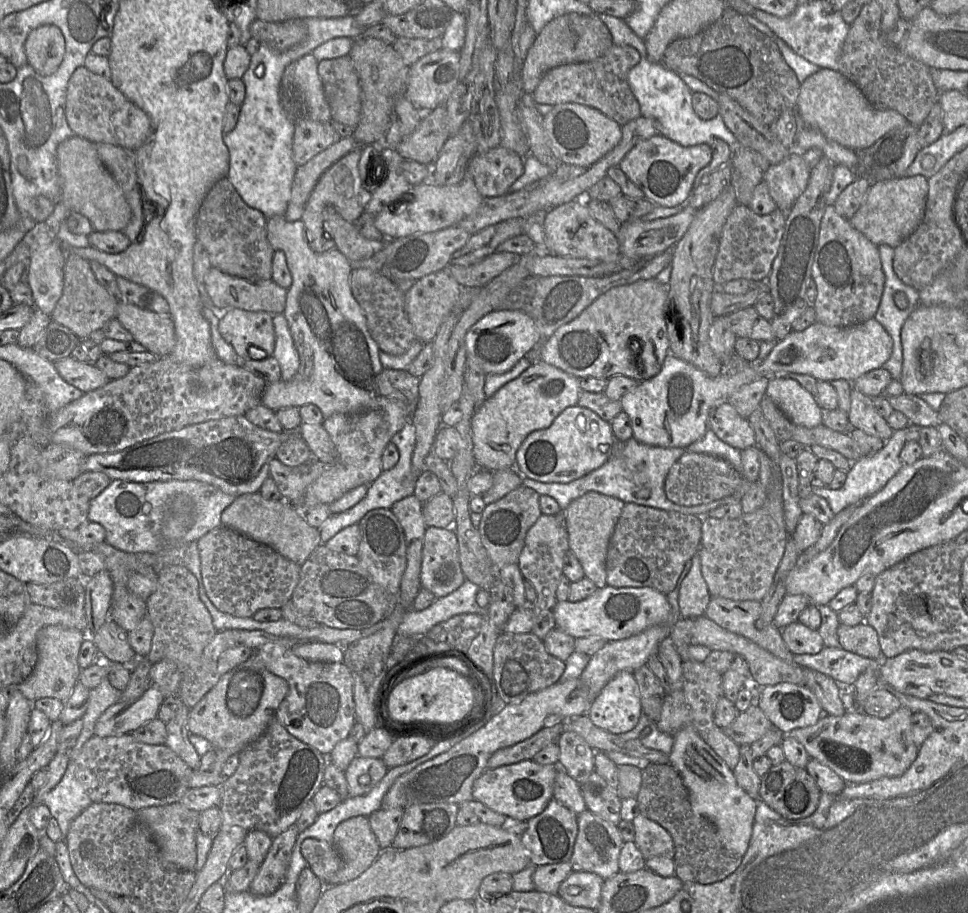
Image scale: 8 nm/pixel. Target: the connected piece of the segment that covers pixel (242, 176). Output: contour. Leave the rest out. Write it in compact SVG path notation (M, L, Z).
M352 16L337 18L306 18L307 36L299 44L280 52L266 43L251 55L250 65L241 78L246 87L245 100L235 128L223 141L229 150L226 178L243 201L267 218L284 216L298 166L293 159L293 136L296 121L291 120L280 101L280 85L285 68L329 40L340 37L361 37L365 31Z

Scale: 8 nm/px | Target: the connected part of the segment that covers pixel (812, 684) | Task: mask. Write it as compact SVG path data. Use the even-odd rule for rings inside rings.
M804 668L803 670L804 670L804 676L805 676L805 686L808 687L815 694L816 698L818 699L822 707L824 714L833 715L833 716L844 715L847 710L843 705L840 694L841 694L842 689L848 689L848 688L843 688L840 684L834 681L831 677L819 671L808 669L808 668Z

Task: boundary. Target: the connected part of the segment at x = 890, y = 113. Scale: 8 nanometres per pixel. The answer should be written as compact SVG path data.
M829 68L820 69L801 84L796 111L806 125L852 150L869 148L890 130L910 123L896 110L873 105L855 83Z

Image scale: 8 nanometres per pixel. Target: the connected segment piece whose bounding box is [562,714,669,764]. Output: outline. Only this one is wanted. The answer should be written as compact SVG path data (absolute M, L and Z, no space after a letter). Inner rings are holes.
M587 714L565 720L563 731L579 734L595 751L615 751L629 756L641 757L650 763L668 764L669 755L644 747L639 740L625 741L620 734L613 734L597 727Z

